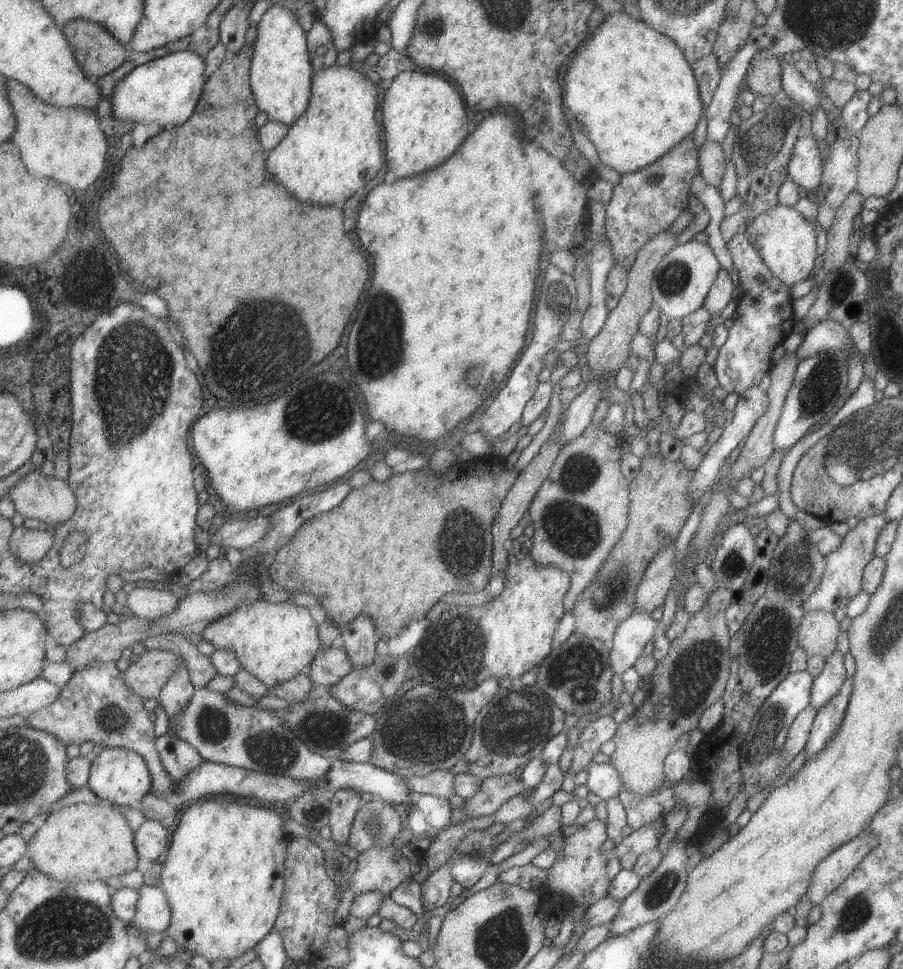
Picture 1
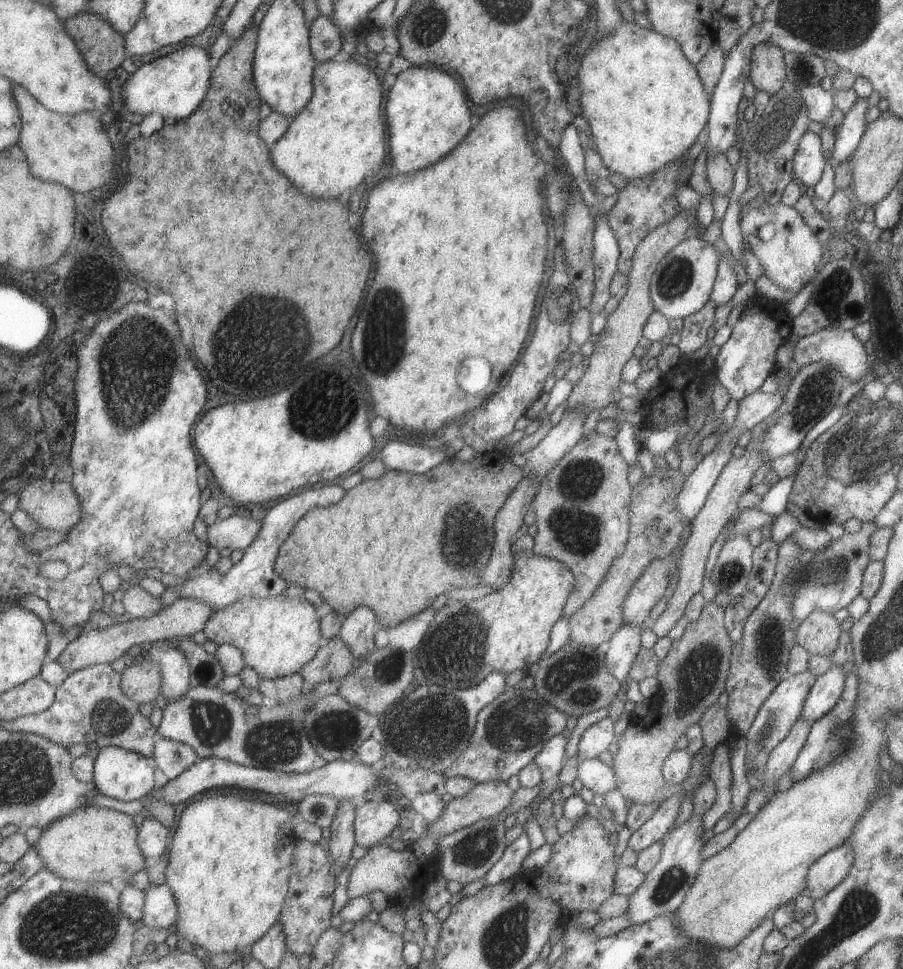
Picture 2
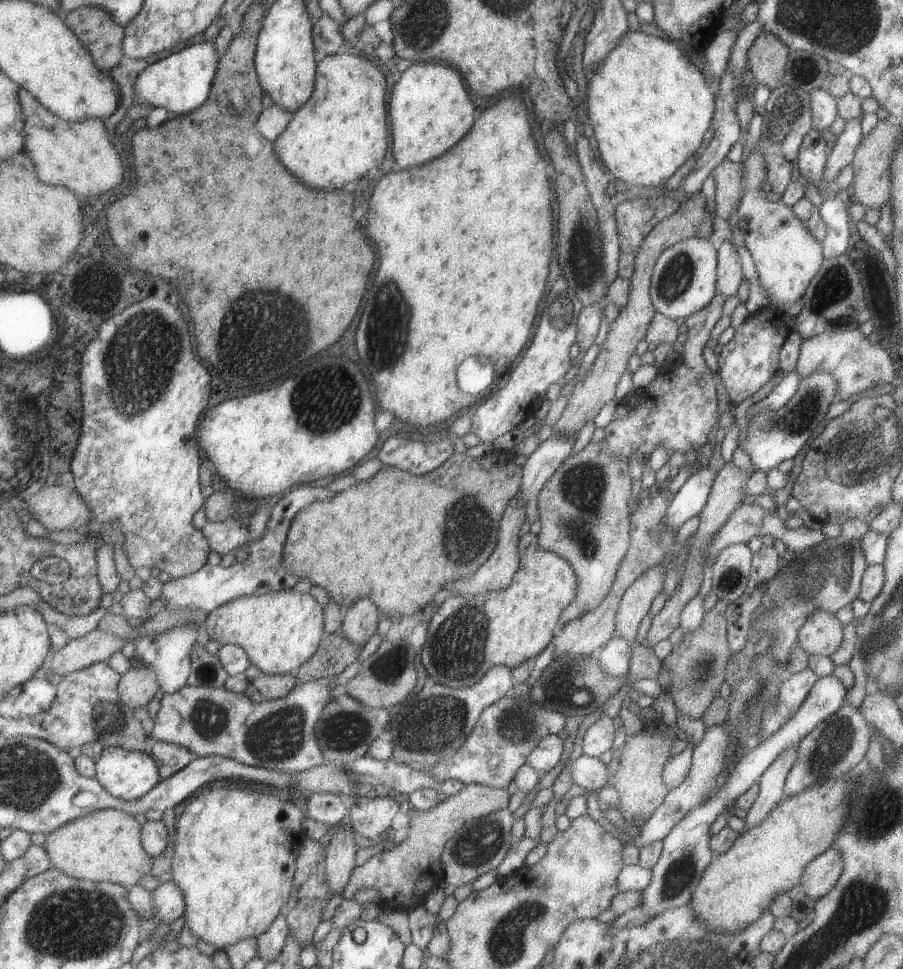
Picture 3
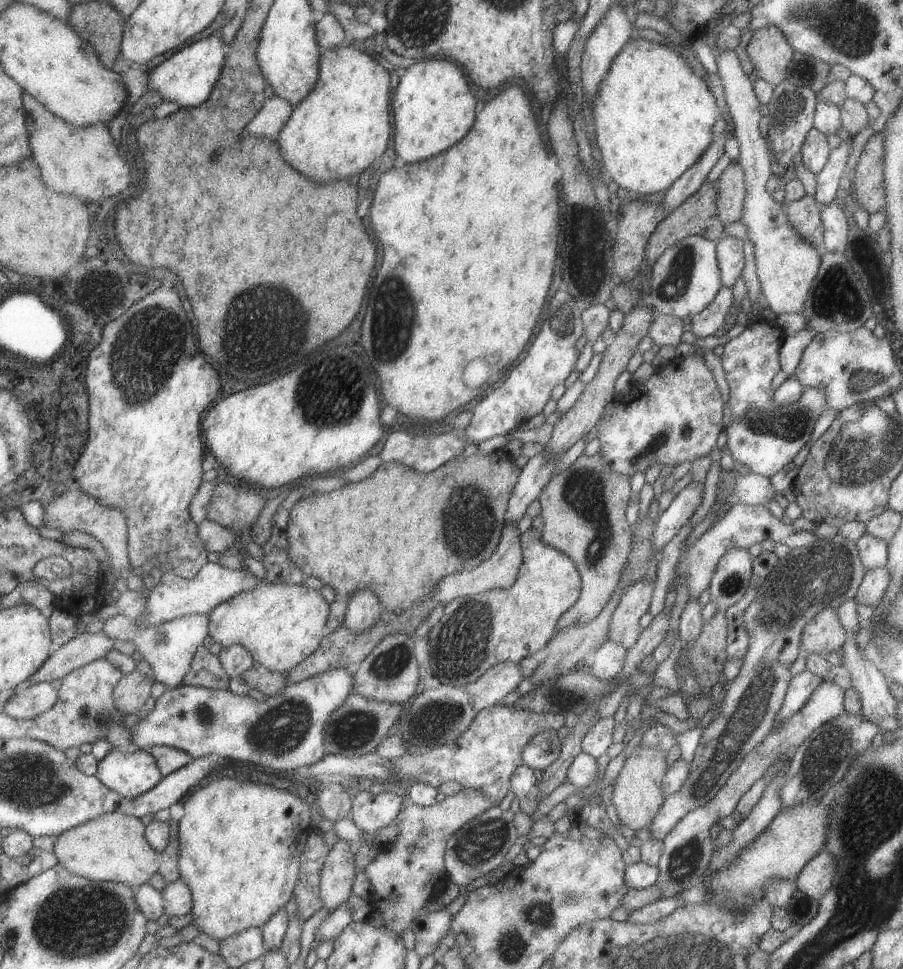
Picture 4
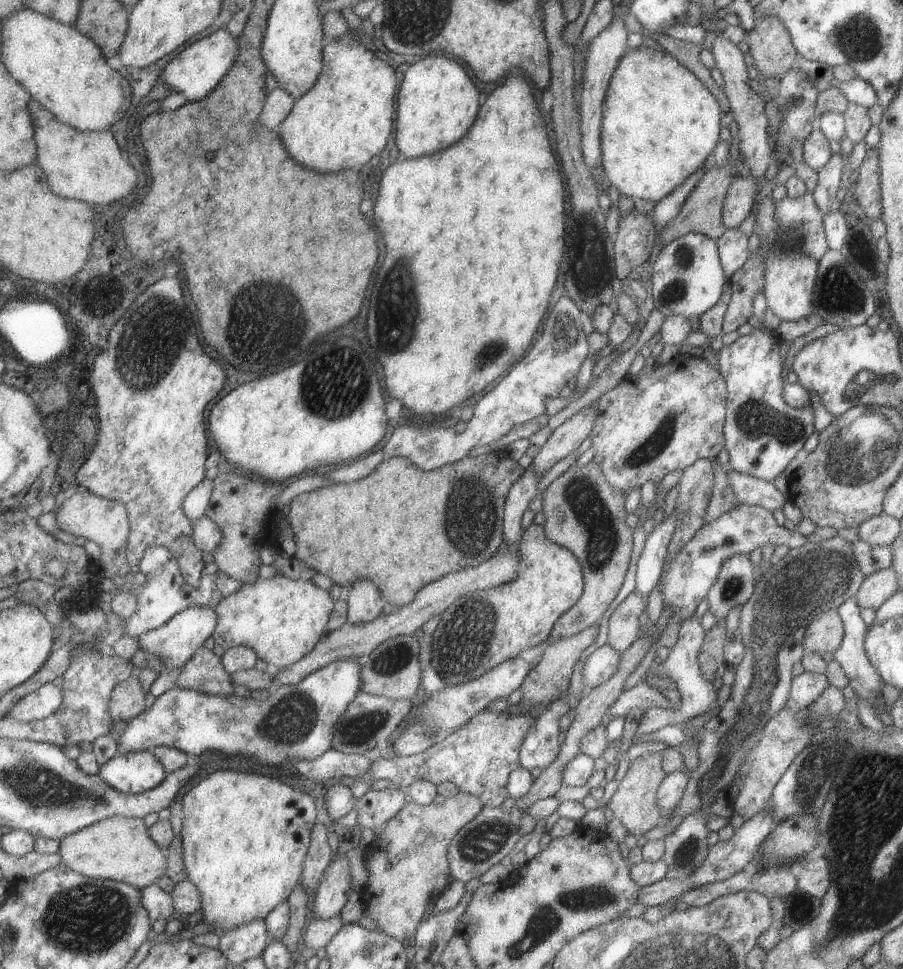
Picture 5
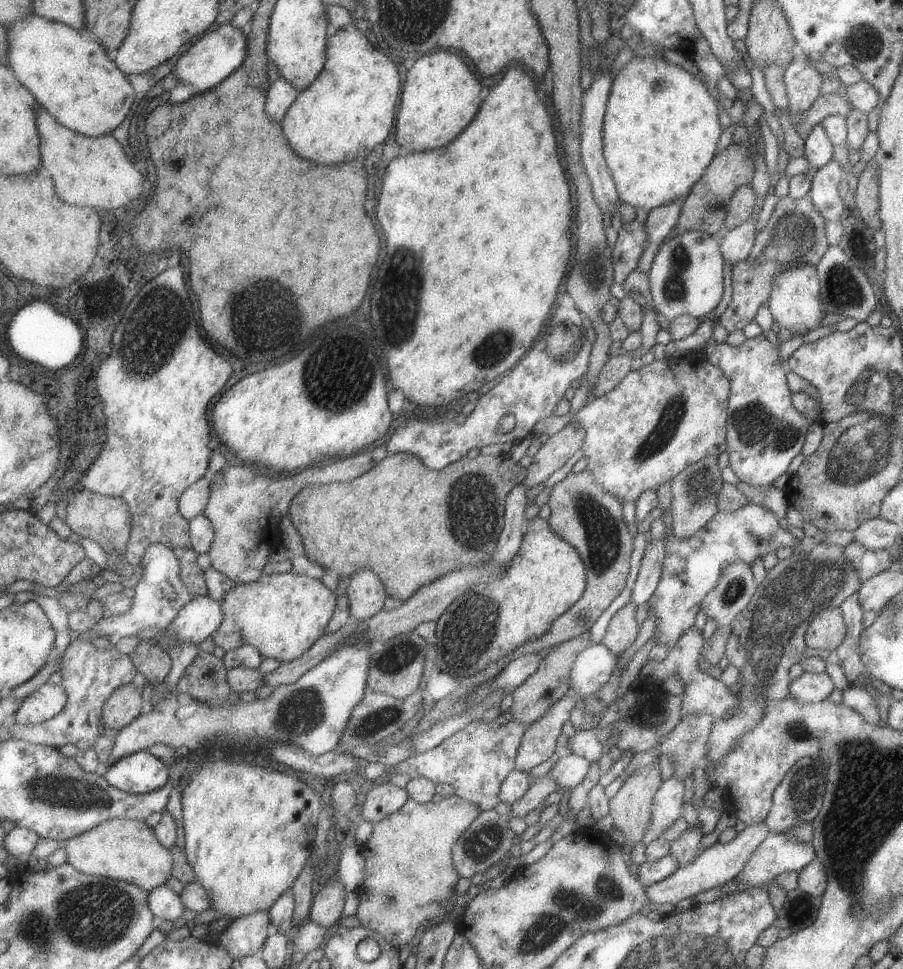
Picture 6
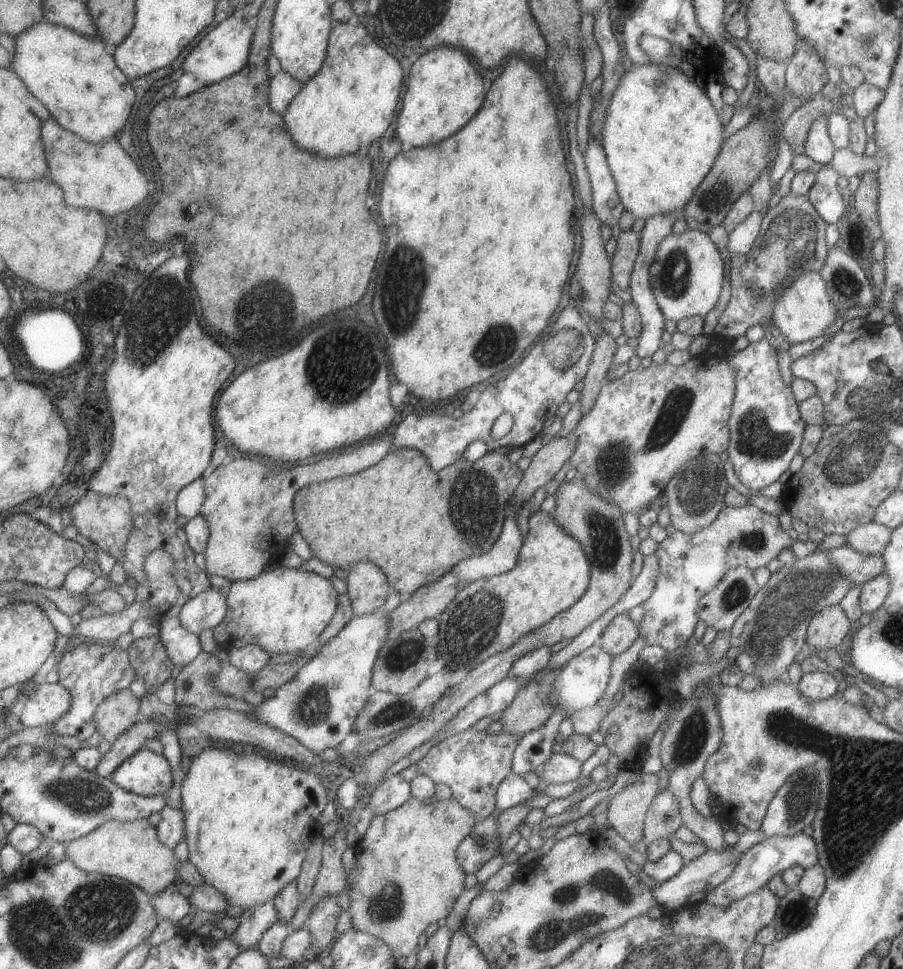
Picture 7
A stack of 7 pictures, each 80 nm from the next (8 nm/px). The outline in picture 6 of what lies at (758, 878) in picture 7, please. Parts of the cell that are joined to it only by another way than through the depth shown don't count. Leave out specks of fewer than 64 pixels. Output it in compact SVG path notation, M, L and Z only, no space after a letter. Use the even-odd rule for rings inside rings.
M769 833L756 846L755 852L735 879L744 884L743 889L763 886L779 873L800 871L813 857L814 848L811 844L797 842L783 833Z

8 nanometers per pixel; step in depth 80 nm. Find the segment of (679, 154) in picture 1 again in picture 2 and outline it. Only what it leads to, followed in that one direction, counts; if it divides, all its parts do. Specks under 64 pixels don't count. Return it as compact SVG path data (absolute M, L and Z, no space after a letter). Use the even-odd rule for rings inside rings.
M687 150L683 152L681 159L671 161L658 171L650 175L628 180L623 188L616 191L617 200L610 210L606 212L606 219L609 228L612 230L618 246L617 271L627 276L632 267L632 256L639 241L655 227L671 220L681 208L677 205L675 192L680 187L679 171L684 168L684 160Z

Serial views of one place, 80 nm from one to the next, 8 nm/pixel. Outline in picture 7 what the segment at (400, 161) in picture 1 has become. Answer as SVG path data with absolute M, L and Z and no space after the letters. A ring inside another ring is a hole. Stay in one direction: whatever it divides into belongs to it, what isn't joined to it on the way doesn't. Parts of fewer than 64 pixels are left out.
M451 46L429 50L411 64L407 90L397 114L396 137L409 146L437 144L471 120L479 110L484 94L481 76L461 50Z

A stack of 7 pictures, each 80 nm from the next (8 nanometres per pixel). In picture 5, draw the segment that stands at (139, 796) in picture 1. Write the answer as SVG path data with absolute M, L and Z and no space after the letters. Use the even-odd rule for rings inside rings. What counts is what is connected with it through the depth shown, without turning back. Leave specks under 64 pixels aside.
M151 751L117 753L100 766L99 776L113 788L138 795L158 787L168 772Z

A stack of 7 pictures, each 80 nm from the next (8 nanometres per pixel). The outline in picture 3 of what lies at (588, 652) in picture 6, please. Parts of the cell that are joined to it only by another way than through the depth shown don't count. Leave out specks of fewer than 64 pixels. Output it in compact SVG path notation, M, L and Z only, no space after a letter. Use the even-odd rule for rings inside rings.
M613 635L596 654L601 670L608 675L624 679L628 674L632 644L619 635Z

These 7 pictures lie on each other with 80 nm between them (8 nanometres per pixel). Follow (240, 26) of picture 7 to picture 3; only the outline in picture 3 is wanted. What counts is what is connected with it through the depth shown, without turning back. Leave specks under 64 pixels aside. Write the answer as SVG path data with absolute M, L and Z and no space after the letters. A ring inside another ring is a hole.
M206 42L185 47L150 64L138 74L135 81L137 104L147 104L151 108L163 107L170 117L193 112L210 99L214 80L218 75L220 57L214 43Z

